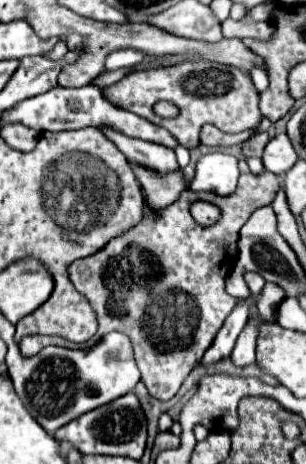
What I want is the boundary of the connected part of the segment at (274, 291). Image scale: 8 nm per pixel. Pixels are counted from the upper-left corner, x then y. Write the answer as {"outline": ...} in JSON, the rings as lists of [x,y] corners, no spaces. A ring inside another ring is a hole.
{"outline":[[[267,283],[263,293],[261,293],[261,299],[257,303],[257,309],[261,313],[261,317],[269,323],[273,323],[277,319],[277,305],[281,303],[281,297],[285,297],[283,289],[275,283]]]}

